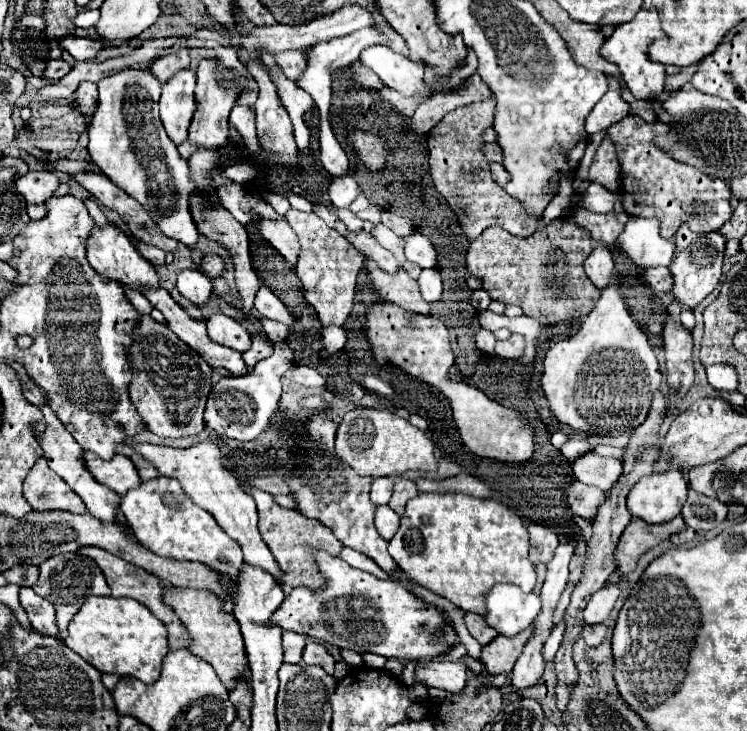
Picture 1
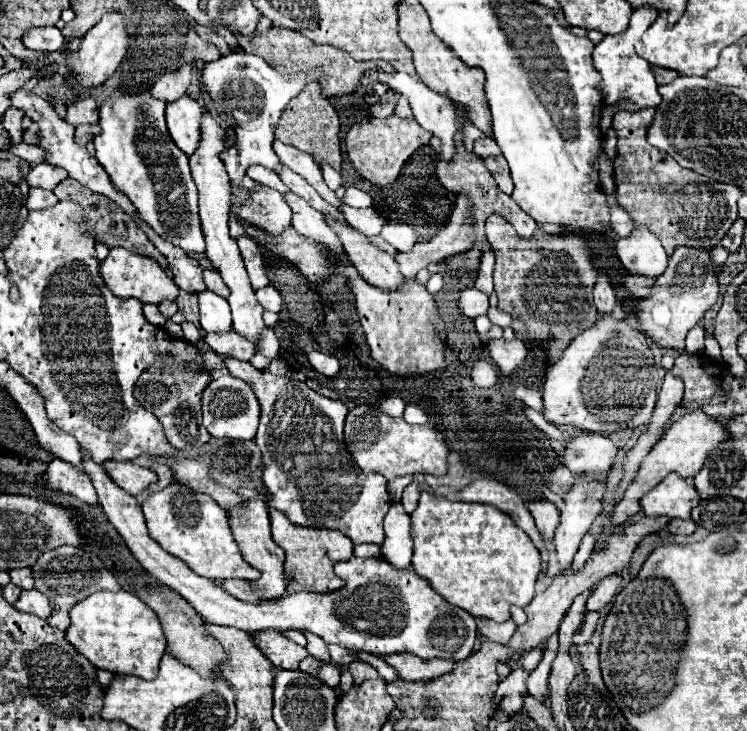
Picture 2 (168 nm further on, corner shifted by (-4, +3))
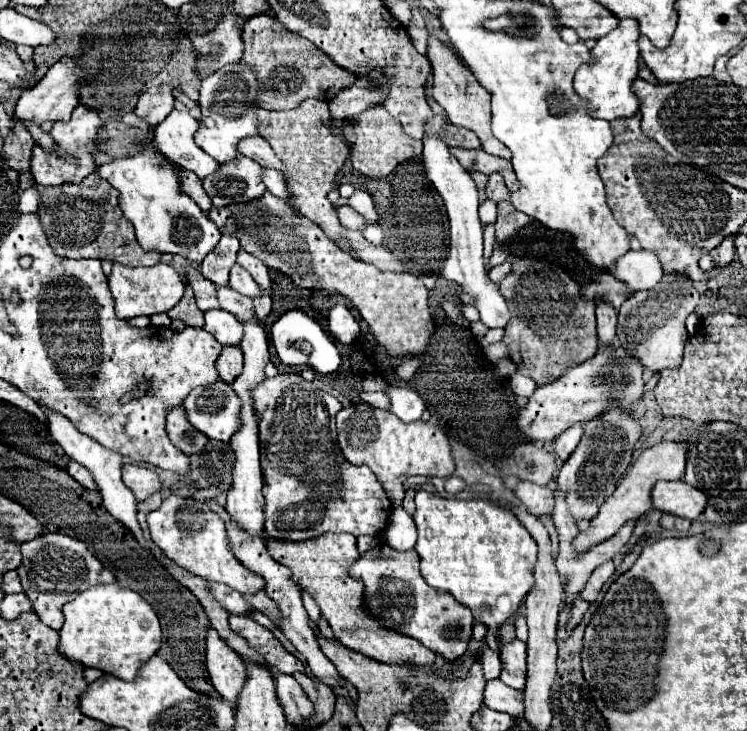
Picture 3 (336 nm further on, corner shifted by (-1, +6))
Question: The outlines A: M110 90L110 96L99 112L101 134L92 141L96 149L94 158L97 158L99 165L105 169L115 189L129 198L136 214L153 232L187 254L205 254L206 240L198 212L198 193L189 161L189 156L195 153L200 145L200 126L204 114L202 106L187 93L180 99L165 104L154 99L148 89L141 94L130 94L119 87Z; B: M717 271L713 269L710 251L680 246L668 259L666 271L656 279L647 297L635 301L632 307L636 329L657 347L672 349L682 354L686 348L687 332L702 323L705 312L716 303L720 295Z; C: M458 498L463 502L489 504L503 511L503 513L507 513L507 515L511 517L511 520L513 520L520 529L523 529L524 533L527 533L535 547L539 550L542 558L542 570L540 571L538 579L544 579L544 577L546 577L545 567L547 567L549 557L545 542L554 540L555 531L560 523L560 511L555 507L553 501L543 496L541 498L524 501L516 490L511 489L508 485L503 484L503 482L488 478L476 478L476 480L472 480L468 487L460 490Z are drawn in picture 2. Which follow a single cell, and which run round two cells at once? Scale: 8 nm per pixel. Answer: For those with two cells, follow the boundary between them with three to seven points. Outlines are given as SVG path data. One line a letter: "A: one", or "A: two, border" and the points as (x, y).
A: two, border (166, 104), (164, 116), (168, 135), (188, 156)
B: one
C: two, border (526, 501), (526, 507), (535, 523), (535, 528), (545, 541)

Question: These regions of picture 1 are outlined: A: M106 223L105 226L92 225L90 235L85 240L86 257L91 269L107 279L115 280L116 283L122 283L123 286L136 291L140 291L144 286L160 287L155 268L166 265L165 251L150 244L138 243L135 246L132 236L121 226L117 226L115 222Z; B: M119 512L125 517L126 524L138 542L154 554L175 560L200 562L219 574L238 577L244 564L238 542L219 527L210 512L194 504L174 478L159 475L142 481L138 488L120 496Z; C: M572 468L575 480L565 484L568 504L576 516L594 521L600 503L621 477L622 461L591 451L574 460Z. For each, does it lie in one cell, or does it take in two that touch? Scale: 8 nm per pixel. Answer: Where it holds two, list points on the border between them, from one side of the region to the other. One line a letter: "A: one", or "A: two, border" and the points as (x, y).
A: two, border (136, 246), (136, 249), (155, 267)
B: one
C: two, border (575, 480), (598, 487), (606, 493)

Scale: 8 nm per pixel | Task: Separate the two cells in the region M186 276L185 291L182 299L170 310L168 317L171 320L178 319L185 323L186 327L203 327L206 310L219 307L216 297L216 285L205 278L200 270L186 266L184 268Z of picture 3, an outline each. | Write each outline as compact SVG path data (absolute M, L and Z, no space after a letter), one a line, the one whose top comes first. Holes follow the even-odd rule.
M186 266L184 276L186 276L186 285L192 288L196 305L202 313L219 307L216 297L216 285L213 285L212 281L205 278L200 270L192 268L192 266Z
M185 285L182 299L168 310L168 317L171 320L178 319L184 322L186 327L203 327L204 316L196 305L195 296L190 286Z

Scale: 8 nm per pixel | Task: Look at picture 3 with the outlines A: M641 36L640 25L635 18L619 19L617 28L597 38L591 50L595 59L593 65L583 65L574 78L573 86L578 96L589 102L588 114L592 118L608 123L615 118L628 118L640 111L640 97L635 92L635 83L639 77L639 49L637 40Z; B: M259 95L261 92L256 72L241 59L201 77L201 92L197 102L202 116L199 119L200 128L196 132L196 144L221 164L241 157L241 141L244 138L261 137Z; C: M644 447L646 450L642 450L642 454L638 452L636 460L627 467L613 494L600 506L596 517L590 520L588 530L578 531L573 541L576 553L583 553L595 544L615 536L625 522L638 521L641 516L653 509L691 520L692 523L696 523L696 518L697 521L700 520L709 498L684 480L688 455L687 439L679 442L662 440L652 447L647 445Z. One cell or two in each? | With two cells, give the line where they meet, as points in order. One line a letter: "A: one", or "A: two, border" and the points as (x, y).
A: one
B: one
C: two, border (683, 479), (660, 479), (650, 490), (653, 508)

